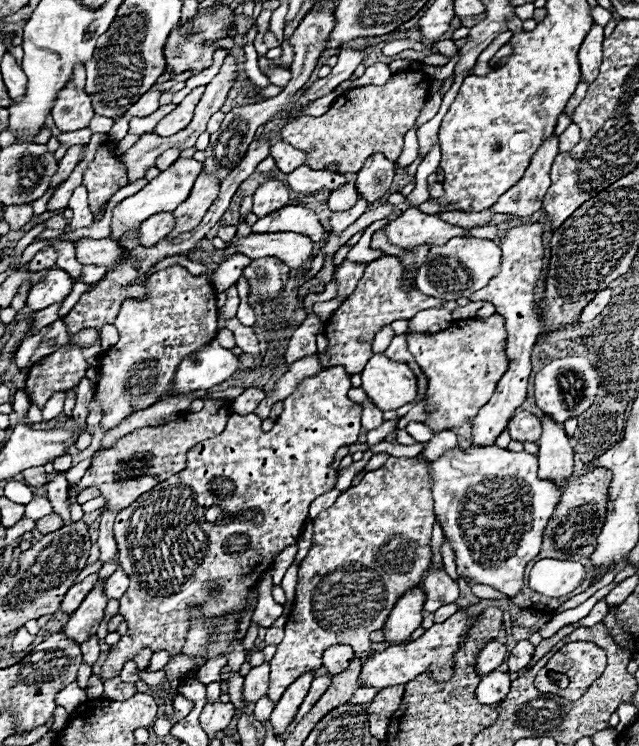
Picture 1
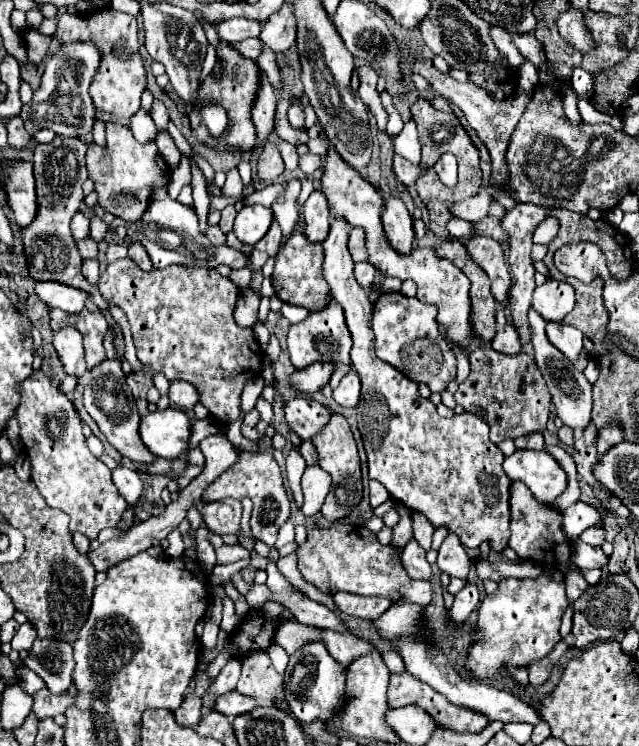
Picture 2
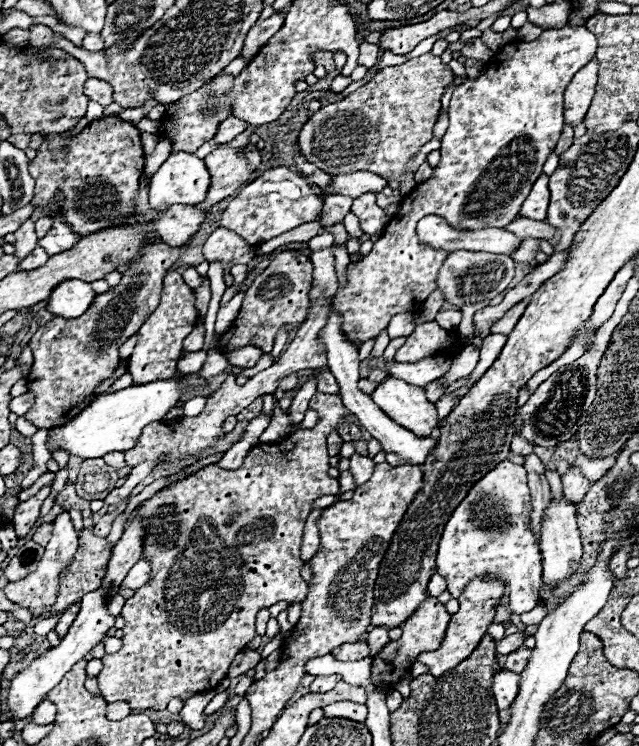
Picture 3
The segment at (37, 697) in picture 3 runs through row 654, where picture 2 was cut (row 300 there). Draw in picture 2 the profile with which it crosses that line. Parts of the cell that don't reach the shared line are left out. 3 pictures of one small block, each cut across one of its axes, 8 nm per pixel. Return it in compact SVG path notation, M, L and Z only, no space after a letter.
M38 282L34 294L50 308L60 308L64 312L80 312L86 302L86 292L60 284L60 282Z

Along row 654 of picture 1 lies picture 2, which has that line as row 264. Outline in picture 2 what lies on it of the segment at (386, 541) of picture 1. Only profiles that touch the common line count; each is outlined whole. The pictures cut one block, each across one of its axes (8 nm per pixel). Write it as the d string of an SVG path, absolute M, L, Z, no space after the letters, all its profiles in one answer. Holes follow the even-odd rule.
M300 230L294 232L292 240L288 240L276 256L274 274L272 274L272 284L274 284L276 296L286 304L304 306L310 312L322 310L324 298L328 294L328 282L322 276L322 260L324 260L322 244L310 244ZM360 262L360 264L355 264L354 276L362 288L368 288L368 286L374 282L376 270L374 270L372 264L368 264L368 262Z

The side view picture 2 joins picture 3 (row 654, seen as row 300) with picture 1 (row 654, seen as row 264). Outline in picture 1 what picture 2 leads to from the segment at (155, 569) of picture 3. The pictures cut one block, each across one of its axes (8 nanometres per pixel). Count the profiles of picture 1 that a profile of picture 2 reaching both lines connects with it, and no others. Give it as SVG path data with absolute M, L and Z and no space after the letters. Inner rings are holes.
M340 366L322 370L312 378L304 378L284 400L284 412L276 418L270 432L262 432L256 414L232 414L222 434L196 444L188 452L184 472L170 476L164 484L148 490L140 496L140 500L118 512L114 522L118 562L130 576L130 586L120 598L118 614L126 620L128 632L110 648L98 674L100 682L120 676L124 664L134 660L142 648L150 648L152 652L166 650L172 656L180 654L190 630L188 608L200 606L206 618L244 610L246 594L258 584L260 576L272 566L274 558L284 548L298 542L302 526L308 518L310 502L336 486L338 472L330 468L336 450L358 440L360 404L346 396L348 388L352 388L350 376ZM210 508L216 508L212 522L206 518ZM236 536L248 538L246 546L240 550L230 546L230 540Z

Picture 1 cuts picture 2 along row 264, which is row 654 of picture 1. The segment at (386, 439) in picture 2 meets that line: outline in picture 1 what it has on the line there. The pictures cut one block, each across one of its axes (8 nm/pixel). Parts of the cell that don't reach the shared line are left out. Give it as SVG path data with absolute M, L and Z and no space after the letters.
M336 644L336 646L332 646L324 652L322 660L324 660L324 666L326 666L328 672L338 674L338 672L344 672L350 666L352 658L354 658L354 650L350 646Z

